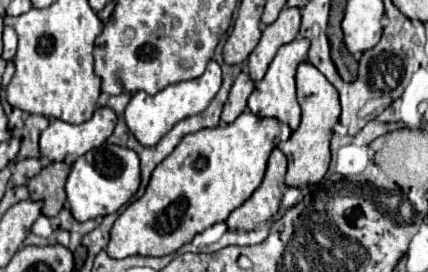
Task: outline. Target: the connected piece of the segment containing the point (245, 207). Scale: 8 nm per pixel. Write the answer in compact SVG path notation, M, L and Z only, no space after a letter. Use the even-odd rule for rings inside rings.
M275 148L269 156L263 184L251 194L247 202L243 202L229 214L227 218L229 230L253 230L255 226L267 222L277 214L285 192L285 182L283 182L285 170L287 170L287 158L279 148Z

